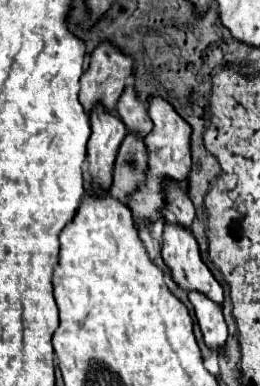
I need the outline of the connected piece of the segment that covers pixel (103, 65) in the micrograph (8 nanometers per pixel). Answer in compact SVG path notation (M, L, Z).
M110 43L96 47L88 69L80 77L80 103L88 115L96 105L114 113L126 81L132 75L132 63L132 57L116 51Z

